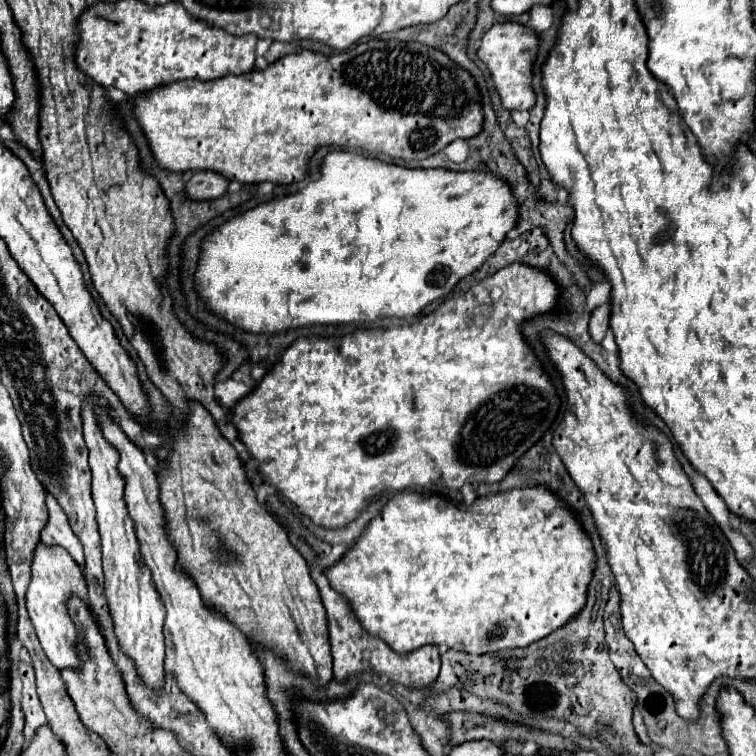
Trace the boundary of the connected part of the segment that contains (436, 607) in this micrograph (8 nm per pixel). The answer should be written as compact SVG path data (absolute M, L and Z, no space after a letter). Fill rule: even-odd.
M544 484L534 486L534 488L522 488L522 490L512 490L512 492L492 492L486 496L480 496L474 500L472 506L468 504L456 504L440 494L424 496L424 494L396 494L382 510L380 516L376 516L360 540L346 552L346 556L334 564L332 568L326 570L326 576L330 580L330 586L346 596L352 604L352 610L356 612L358 622L366 632L372 632L374 636L382 638L384 642L390 644L392 650L398 654L408 654L414 648L420 648L424 644L446 644L448 648L454 650L464 650L468 654L488 654L488 652L498 652L506 648L524 648L536 640L546 638L554 630L562 628L566 622L576 618L588 598L588 584L594 576L596 570L596 554L594 546L580 528L580 520L576 520L576 514L564 504L564 500L558 500L556 494L552 494Z

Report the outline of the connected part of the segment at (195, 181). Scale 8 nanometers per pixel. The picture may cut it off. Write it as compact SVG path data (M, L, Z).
M202 170L196 172L192 180L186 184L186 192L192 200L210 200L220 198L228 190L228 184L230 184L228 178L210 170Z

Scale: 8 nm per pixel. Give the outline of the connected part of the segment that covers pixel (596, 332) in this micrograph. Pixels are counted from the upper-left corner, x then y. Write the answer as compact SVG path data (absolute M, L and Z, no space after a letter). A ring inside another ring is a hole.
M610 302L598 306L590 314L590 336L594 342L602 342L602 338L608 330L608 320L610 320Z

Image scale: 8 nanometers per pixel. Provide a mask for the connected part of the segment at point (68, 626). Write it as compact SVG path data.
M38 544L36 554L34 554L34 564L32 564L32 580L26 592L26 608L30 614L30 620L38 632L40 644L48 656L48 660L58 668L58 670L80 670L82 668L82 660L78 656L76 650L76 626L68 614L68 598L70 594L74 594L76 598L84 600L88 610L92 612L98 628L100 628L100 620L94 614L90 600L88 600L88 590L86 590L86 580L82 576L80 566L70 558L70 554L64 548L48 548L44 544Z

